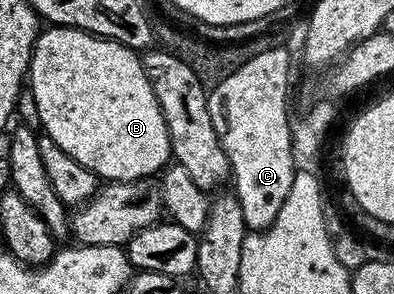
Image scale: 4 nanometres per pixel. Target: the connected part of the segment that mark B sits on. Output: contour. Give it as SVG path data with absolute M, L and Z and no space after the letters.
M64 25L48 27L37 37L36 46L32 48L32 61L28 64L27 80L30 85L32 81L31 104L38 111L43 132L50 139L54 139L54 143L58 143L58 147L62 151L66 151L66 155L70 155L78 163L82 163L82 167L86 167L91 173L96 174L97 178L103 179L105 182L143 181L155 178L169 164L172 157L172 144L170 135L166 131L166 119L162 115L160 104L154 95L154 87L150 87L150 79L146 75L144 62L137 50L127 49L122 43L112 41L109 37L96 37L84 29L68 29Z

